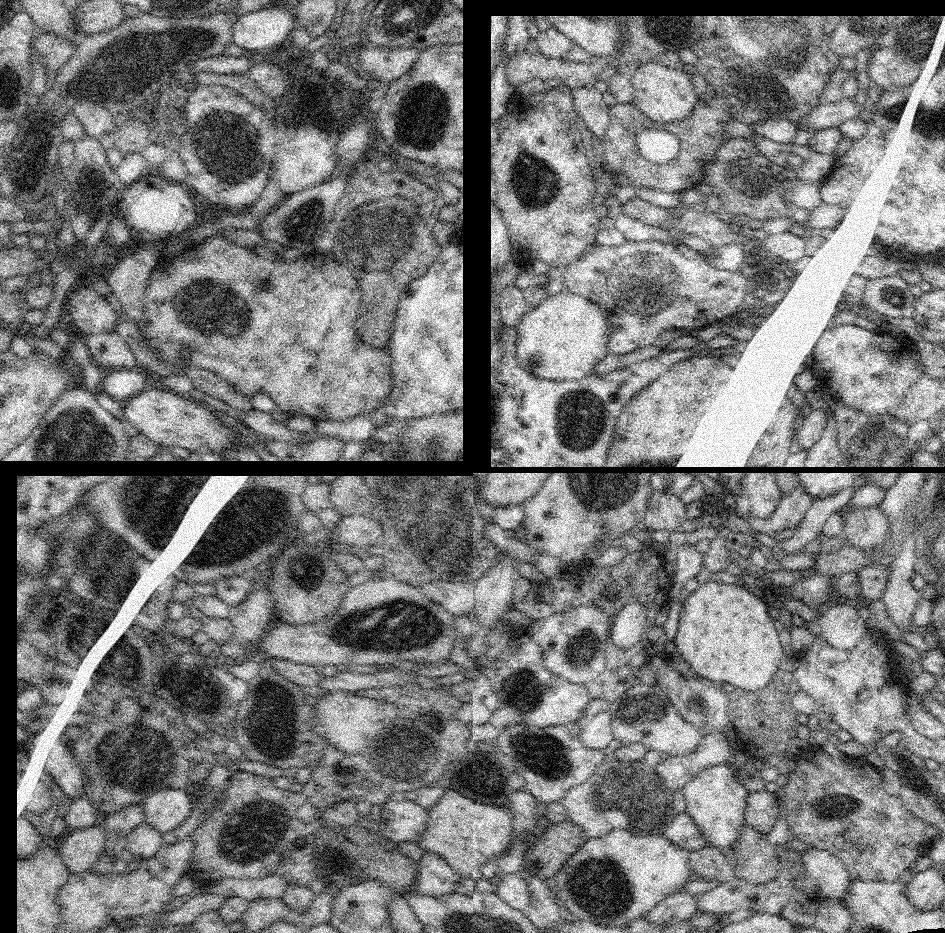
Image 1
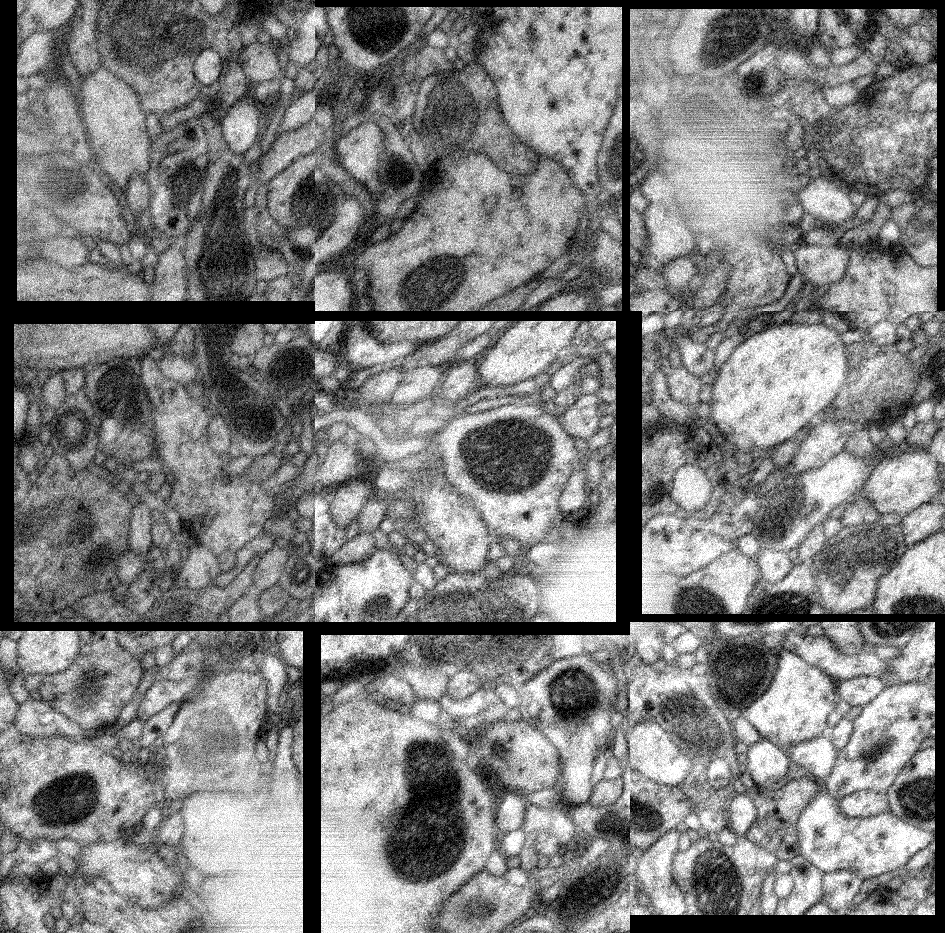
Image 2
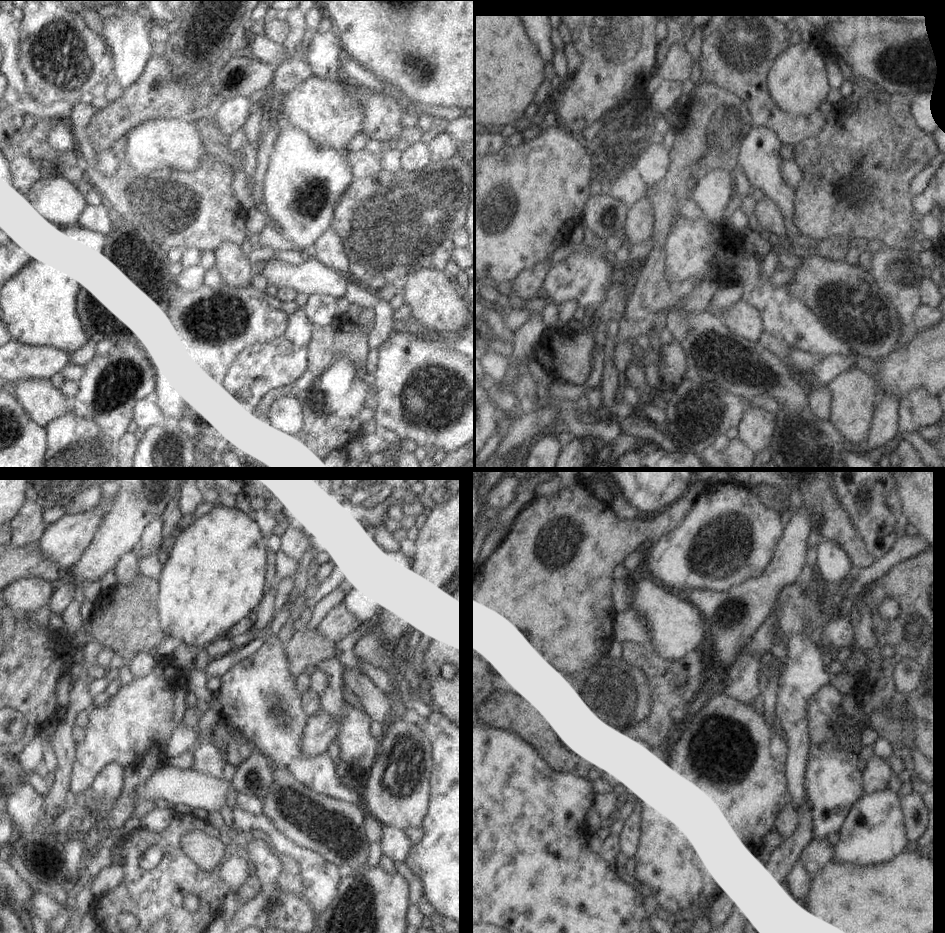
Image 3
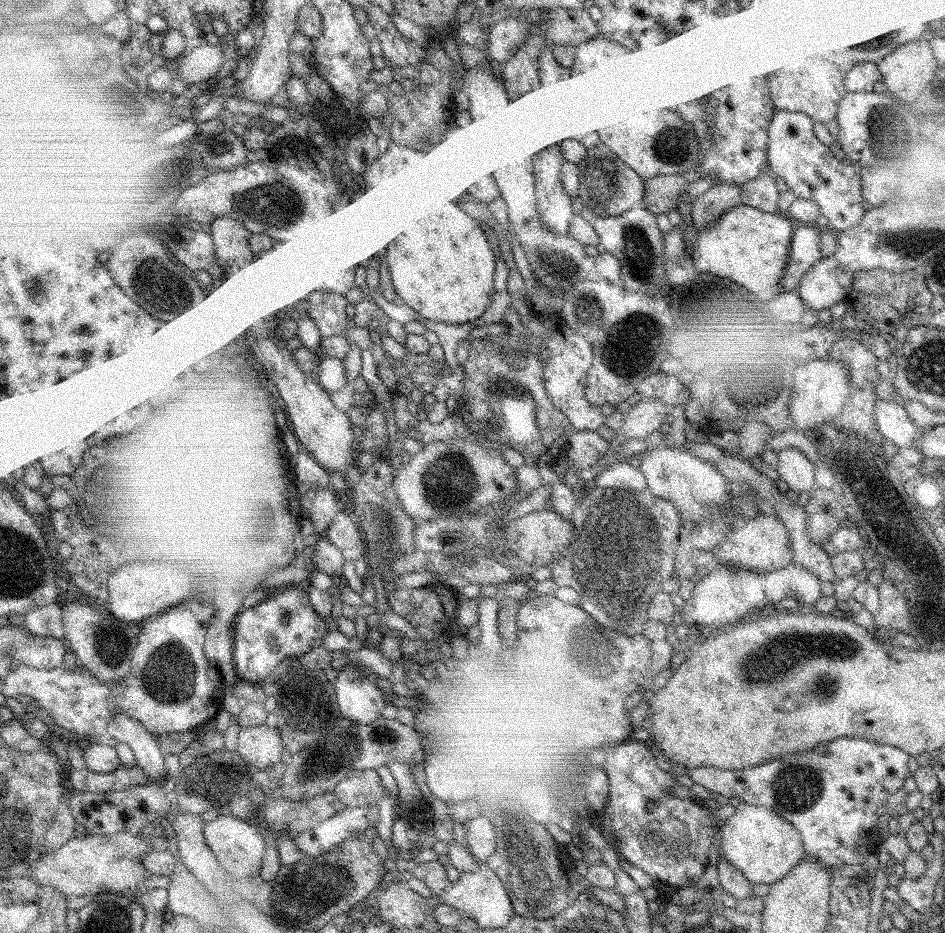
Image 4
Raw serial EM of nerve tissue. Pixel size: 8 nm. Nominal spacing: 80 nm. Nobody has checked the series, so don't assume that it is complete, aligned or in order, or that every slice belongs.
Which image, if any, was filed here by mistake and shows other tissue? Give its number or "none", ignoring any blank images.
none

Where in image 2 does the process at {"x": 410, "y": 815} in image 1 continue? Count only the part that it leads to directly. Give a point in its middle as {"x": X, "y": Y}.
{"x": 768, "y": 766}

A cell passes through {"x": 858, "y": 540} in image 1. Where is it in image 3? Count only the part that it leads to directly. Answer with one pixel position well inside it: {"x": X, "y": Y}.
{"x": 321, "y": 729}

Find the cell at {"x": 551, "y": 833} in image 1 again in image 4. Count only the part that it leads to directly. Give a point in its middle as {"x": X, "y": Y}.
{"x": 661, "y": 194}

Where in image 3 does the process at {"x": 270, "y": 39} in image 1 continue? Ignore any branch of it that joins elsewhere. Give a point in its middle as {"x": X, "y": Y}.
{"x": 834, "y": 565}

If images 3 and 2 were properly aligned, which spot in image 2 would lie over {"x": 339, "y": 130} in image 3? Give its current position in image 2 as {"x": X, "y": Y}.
{"x": 526, "y": 735}

